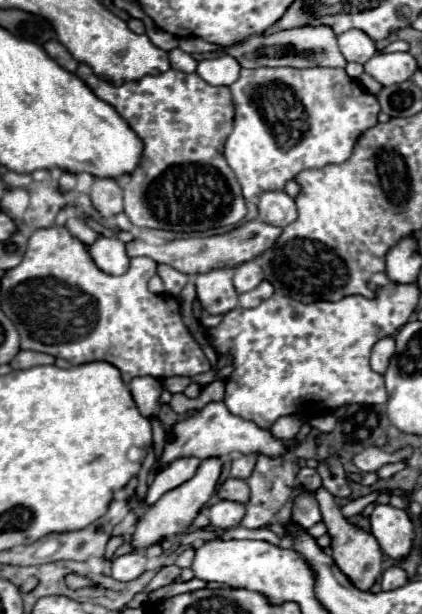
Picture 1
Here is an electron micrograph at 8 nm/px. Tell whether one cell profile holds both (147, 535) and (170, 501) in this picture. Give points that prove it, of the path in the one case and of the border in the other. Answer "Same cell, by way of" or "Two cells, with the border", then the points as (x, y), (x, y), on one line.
Same cell, by way of (157, 518)

